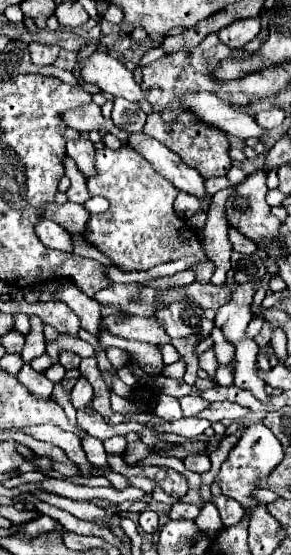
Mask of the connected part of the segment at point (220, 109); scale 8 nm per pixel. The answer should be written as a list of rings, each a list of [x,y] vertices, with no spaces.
[[[187,93],[183,97],[183,105],[189,111],[193,111],[201,121],[219,127],[221,131],[235,135],[239,139],[247,139],[247,137],[261,139],[265,135],[265,129],[257,125],[253,115],[225,105],[213,93]]]

